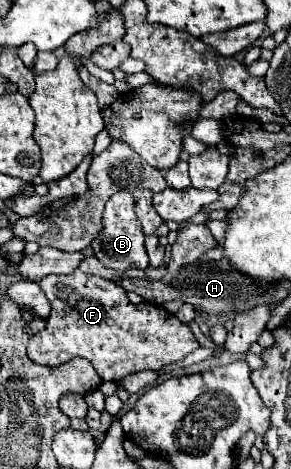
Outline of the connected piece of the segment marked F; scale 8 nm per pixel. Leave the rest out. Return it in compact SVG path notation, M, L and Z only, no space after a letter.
M76 269L74 273L68 275L48 275L42 281L38 281L38 285L52 305L46 327L38 335L34 335L28 343L28 357L40 365L56 367L72 357L84 357L92 363L92 367L104 381L120 381L122 377L136 371L144 371L144 369L158 371L164 365L184 359L188 353L192 353L198 347L198 341L192 335L190 327L180 323L176 315L148 301L142 301L138 305L130 303L122 287L102 277L94 277Z

